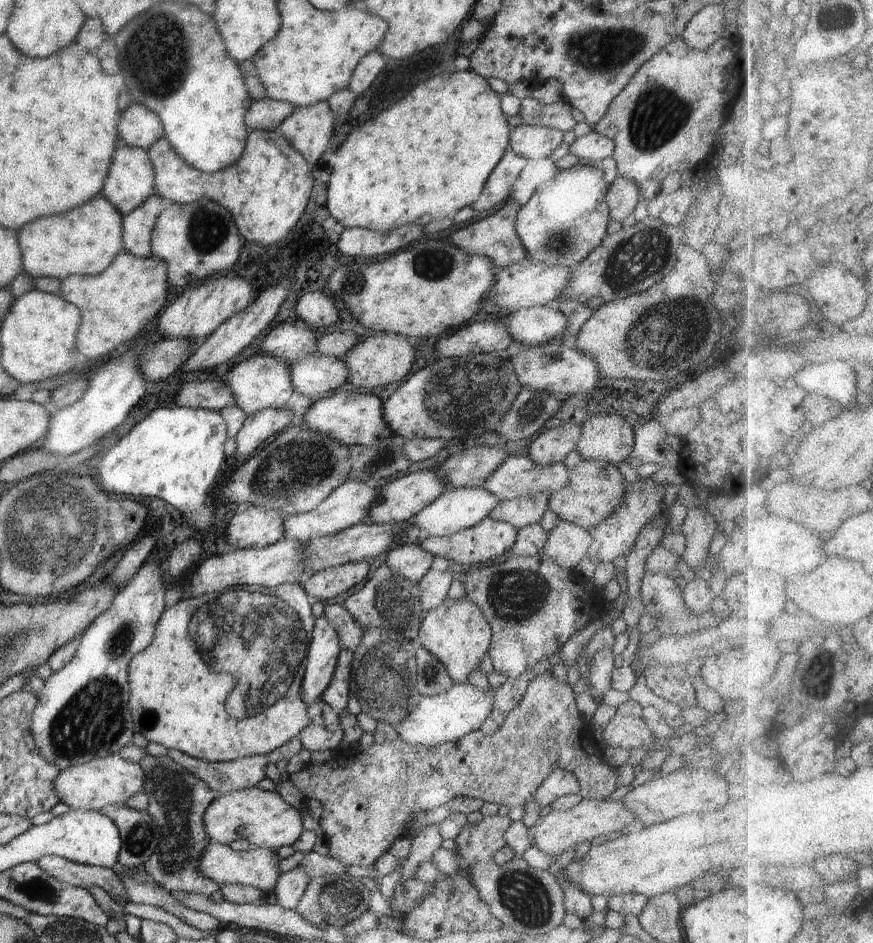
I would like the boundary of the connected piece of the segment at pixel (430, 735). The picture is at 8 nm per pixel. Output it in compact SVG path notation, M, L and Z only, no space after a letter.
M452 683L449 689L435 695L421 697L416 704L407 706L409 714L406 720L394 727L397 734L410 744L435 745L454 742L469 732L478 730L494 708L496 689L489 684L489 690L476 687L471 683Z

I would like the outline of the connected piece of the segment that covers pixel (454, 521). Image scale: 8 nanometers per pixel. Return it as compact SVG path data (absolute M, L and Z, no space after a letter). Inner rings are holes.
M482 487L448 488L440 496L436 497L426 508L420 509L412 518L409 518L410 525L422 528L428 532L430 537L450 536L455 532L463 531L472 525L478 524L487 517L490 509L493 509L500 502L497 496L484 491Z

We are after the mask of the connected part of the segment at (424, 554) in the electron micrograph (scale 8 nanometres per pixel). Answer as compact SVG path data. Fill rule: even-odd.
M418 543L396 545L386 556L388 567L415 583L428 574L432 560L434 555Z

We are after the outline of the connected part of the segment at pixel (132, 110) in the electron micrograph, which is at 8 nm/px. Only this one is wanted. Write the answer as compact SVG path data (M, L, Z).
M132 102L122 111L118 123L120 143L147 149L155 140L163 137L160 117L141 103Z

